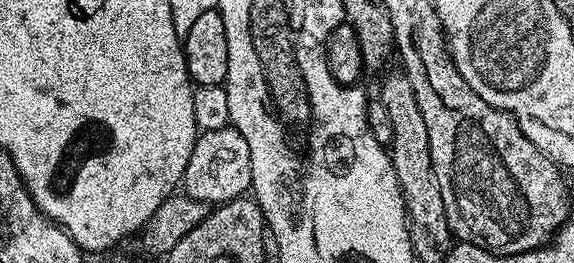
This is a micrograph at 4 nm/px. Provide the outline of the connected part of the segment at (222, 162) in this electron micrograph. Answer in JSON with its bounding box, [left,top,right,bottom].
[181,125,251,204]

